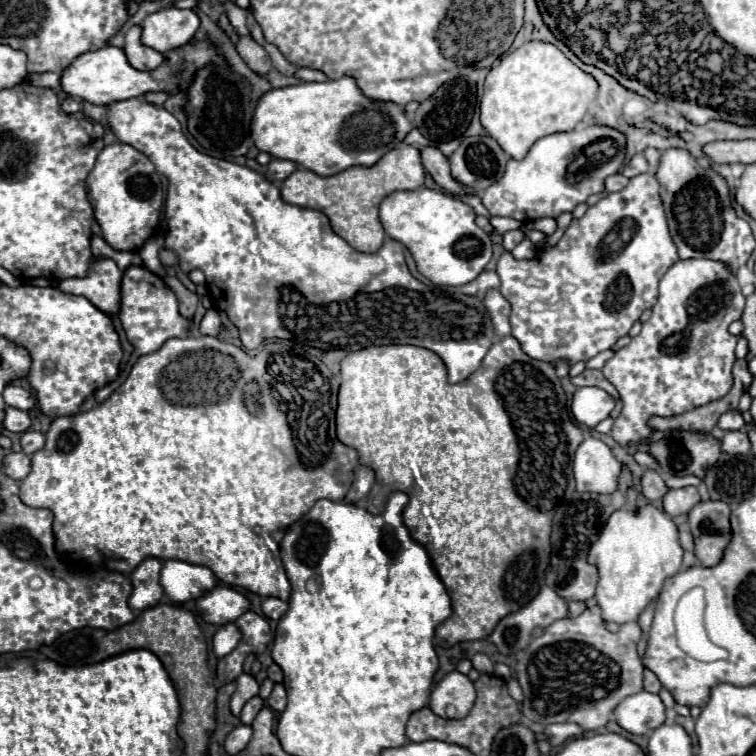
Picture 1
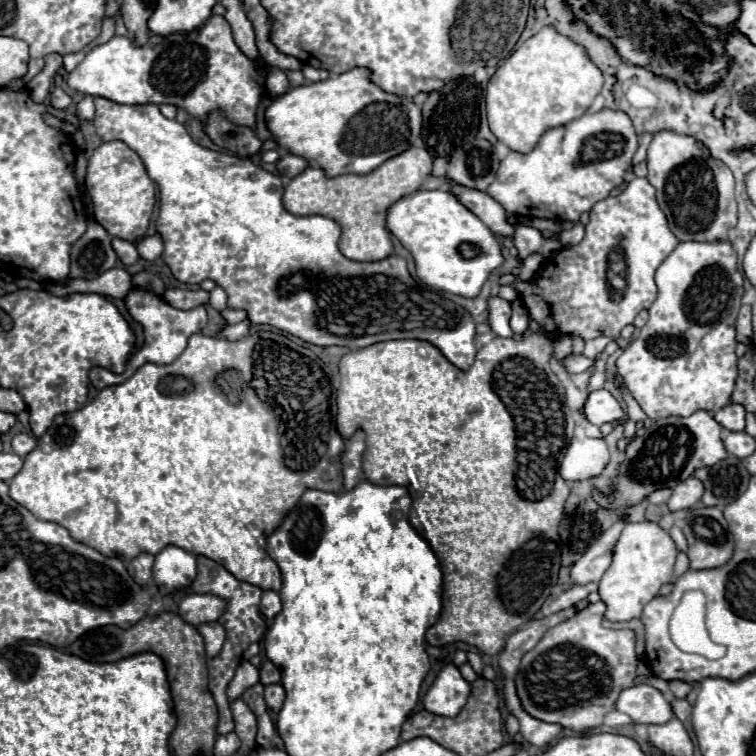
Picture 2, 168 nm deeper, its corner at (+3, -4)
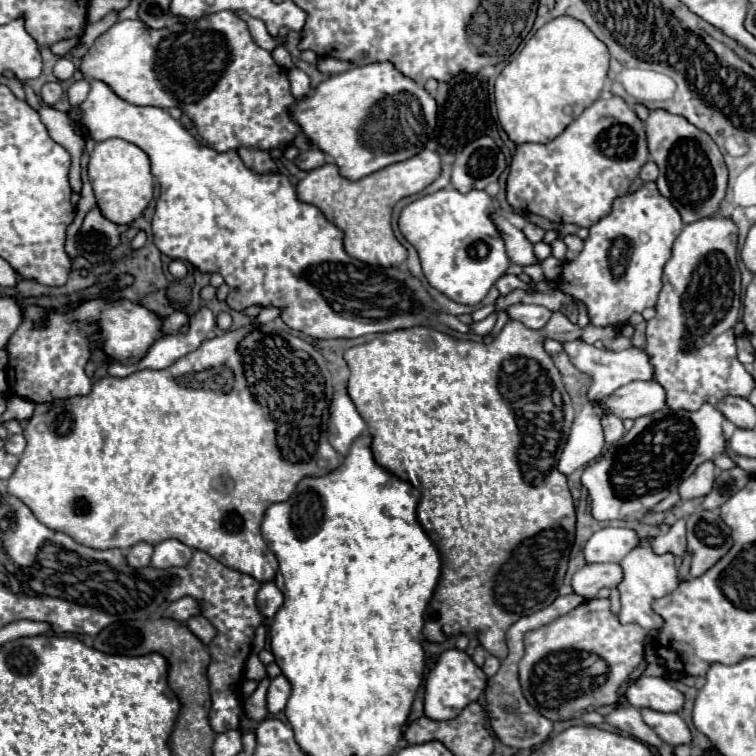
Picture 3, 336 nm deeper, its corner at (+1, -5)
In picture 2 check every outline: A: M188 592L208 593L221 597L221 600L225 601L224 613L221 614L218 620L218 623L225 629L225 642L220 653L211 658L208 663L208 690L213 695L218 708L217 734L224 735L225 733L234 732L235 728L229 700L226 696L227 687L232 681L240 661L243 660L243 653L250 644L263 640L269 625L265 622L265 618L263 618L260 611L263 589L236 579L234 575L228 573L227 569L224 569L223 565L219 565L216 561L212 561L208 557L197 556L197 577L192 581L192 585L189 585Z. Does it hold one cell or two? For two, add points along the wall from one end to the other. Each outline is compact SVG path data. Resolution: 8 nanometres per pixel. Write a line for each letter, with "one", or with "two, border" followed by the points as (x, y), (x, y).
A: one

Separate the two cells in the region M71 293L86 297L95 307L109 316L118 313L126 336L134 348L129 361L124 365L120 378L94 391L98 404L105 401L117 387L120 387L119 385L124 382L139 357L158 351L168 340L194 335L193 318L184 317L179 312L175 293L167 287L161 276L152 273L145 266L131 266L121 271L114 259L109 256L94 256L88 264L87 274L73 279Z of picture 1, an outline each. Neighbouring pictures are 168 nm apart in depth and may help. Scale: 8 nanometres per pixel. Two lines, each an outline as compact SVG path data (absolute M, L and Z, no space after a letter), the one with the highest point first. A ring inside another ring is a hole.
M94 256L88 264L87 274L71 283L72 295L86 297L109 316L120 310L120 282L124 271L109 256Z
M131 266L124 271L120 282L120 310L118 311L122 327L129 342L133 345L133 352L129 361L125 363L120 378L94 391L96 402L105 401L119 385L124 382L133 364L143 355L148 355L161 349L161 346L173 338L185 338L194 335L193 318L184 317L179 312L178 299L163 282L161 276L152 273L145 266Z

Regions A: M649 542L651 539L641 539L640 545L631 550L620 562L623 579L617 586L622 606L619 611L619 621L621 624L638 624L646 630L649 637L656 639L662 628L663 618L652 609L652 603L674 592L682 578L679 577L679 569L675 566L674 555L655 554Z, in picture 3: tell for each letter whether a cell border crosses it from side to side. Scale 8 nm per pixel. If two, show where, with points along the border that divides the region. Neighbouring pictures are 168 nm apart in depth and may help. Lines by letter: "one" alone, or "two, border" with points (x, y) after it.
A: one

